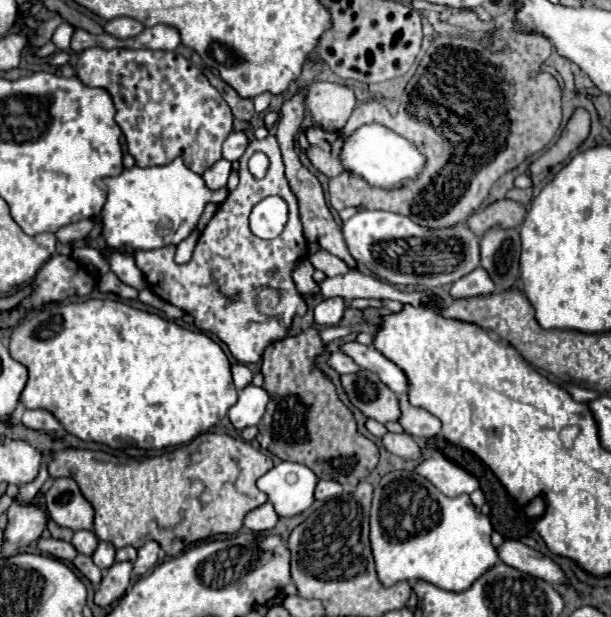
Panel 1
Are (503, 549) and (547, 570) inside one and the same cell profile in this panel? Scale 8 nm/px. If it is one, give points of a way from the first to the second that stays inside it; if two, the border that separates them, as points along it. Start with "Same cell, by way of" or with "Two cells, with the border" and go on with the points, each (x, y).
Same cell, by way of (530, 567)

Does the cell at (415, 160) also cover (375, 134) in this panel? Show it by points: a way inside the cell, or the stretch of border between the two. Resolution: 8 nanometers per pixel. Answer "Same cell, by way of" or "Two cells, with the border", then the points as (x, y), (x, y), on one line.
Same cell, by way of (395, 149)

